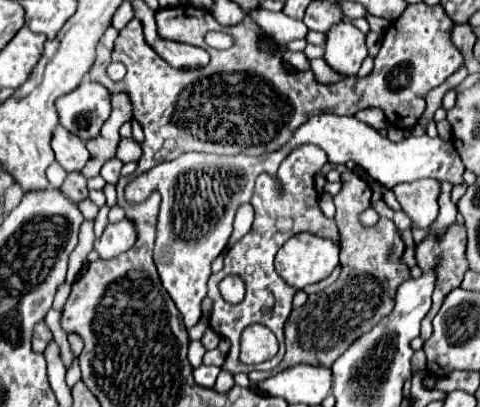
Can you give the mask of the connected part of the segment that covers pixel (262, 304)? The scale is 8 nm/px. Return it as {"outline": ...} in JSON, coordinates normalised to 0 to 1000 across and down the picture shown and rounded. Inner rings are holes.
{"outline":[[[621,359],[613,364],[583,403],[579,413],[579,442],[588,447],[588,477],[579,472],[575,462],[575,447],[571,437],[558,437],[558,428],[542,428],[538,442],[533,442],[533,462],[529,462],[529,482],[521,491],[521,501],[529,506],[533,516],[533,536],[529,536],[529,550],[525,550],[525,565],[504,585],[496,590],[471,624],[471,639],[467,639],[467,658],[454,668],[454,673],[442,673],[438,688],[433,688],[433,727],[442,732],[446,752],[442,752],[442,776],[438,776],[438,806],[463,826],[463,830],[475,830],[483,840],[483,855],[471,875],[471,889],[463,899],[463,909],[475,909],[479,919],[517,919],[525,909],[567,909],[575,904],[588,880],[592,880],[592,865],[596,865],[596,850],[592,850],[592,821],[588,821],[588,806],[592,806],[592,791],[600,786],[604,776],[604,762],[608,762],[608,727],[617,722],[613,708],[604,708],[600,698],[592,698],[583,688],[583,678],[575,673],[571,663],[571,629],[575,619],[583,614],[583,604],[613,575],[621,570],[646,570],[646,575],[663,575],[671,585],[683,585],[683,590],[700,590],[700,600],[708,600],[708,580],[704,580],[704,560],[700,560],[700,545],[679,536],[663,506],[663,472],[658,472],[654,452],[656,428],[673,410],[681,398],[681,383],[663,364],[663,359]],[[475,673],[496,673],[508,698],[513,698],[513,732],[500,742],[500,747],[475,747],[469,737],[463,737],[458,717],[454,717],[454,693],[475,678]],[[517,796],[550,796],[558,801],[579,840],[583,840],[583,860],[579,870],[563,885],[563,889],[550,889],[550,894],[538,894],[538,899],[508,899],[500,894],[496,885],[496,845],[500,845],[500,816],[517,801]]]}

